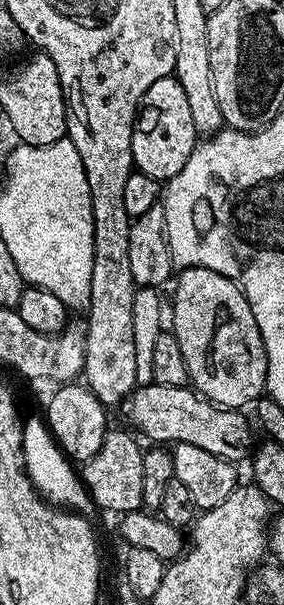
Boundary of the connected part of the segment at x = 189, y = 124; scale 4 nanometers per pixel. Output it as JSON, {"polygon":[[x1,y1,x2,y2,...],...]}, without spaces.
{"polygon":[[174,77,153,81,139,103,139,114,135,116,131,146,134,170,160,181,174,181,177,173,185,169,185,161,189,161,196,146,197,132,193,117,189,114,189,100,185,98,185,89,181,89]]}

